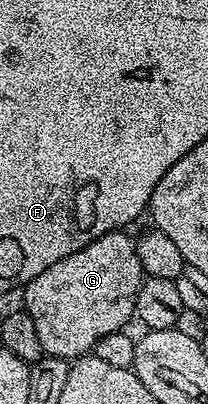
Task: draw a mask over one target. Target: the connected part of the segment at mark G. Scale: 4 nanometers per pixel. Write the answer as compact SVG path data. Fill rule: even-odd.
M126 231L110 232L101 238L91 240L77 254L69 254L69 258L61 258L61 262L53 262L49 270L41 270L37 278L22 285L22 309L33 318L34 329L44 353L59 356L68 362L86 356L94 349L95 344L105 334L124 331L127 323L135 316L135 303L139 287L143 285L145 273L141 266L141 258L137 258L135 240L127 237Z

